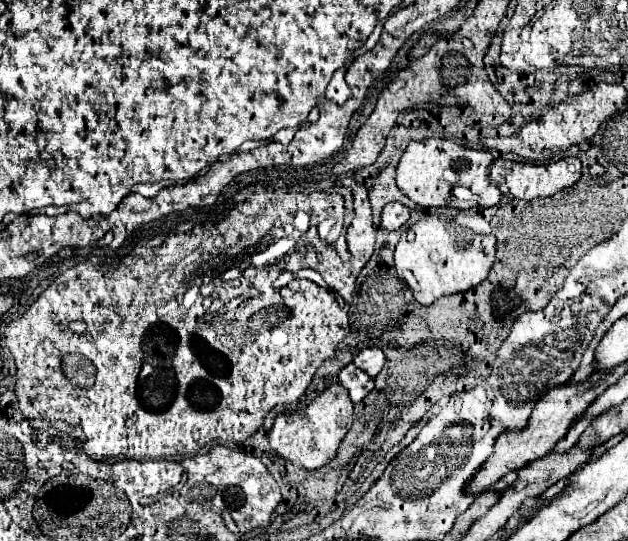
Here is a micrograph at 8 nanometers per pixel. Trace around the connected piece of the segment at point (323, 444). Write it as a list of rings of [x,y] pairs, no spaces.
[[[339,383],[327,387],[313,403],[309,403],[301,411],[281,413],[275,419],[275,425],[269,433],[269,441],[273,451],[277,451],[283,459],[303,467],[303,469],[319,469],[331,463],[337,455],[339,443],[347,435],[349,427],[353,425],[353,403],[347,395],[347,389]]]

